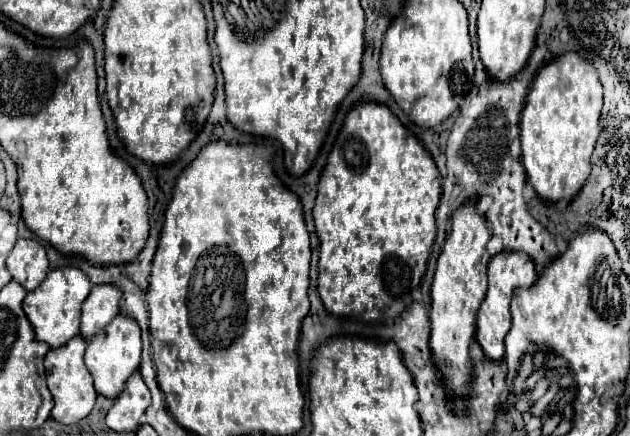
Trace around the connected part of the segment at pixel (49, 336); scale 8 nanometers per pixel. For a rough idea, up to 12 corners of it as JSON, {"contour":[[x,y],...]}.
{"contour":[[78,268],[50,270],[24,298],[34,338],[50,348],[80,334],[92,290]]}

